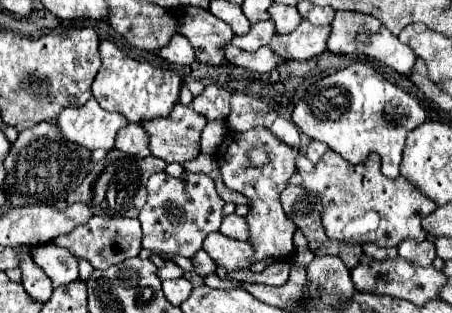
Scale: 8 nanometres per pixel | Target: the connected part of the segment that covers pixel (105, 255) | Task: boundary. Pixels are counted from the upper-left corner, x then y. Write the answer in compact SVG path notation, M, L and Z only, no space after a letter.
M95 215L91 217L87 223L75 227L71 233L57 237L53 243L59 247L69 249L73 255L77 255L79 259L89 261L95 269L107 269L111 265L117 265L125 259L135 257L141 247L139 247L139 239L141 239L141 227L139 227L139 219L129 219L129 217L103 217L103 215Z

